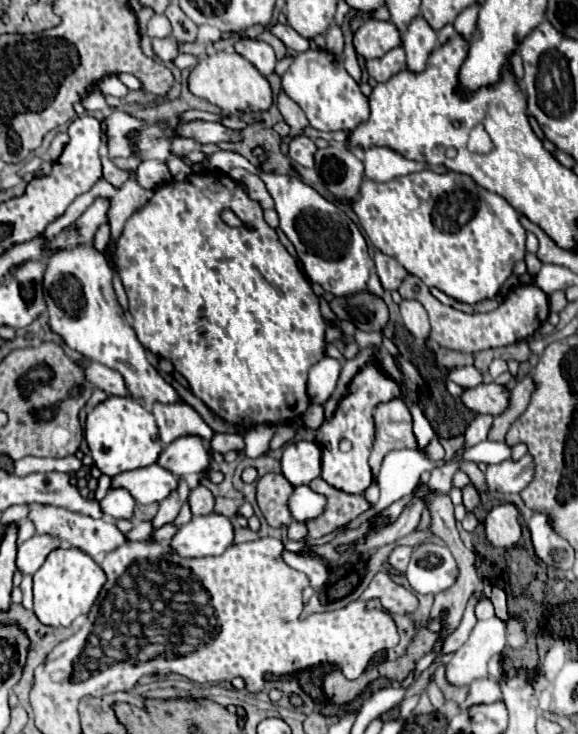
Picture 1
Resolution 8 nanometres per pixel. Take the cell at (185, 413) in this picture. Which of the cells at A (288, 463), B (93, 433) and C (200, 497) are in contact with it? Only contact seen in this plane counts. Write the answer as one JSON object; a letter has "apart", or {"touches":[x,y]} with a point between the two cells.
{"A":"apart","B":{"touches":[157,426]},"C":"apart"}

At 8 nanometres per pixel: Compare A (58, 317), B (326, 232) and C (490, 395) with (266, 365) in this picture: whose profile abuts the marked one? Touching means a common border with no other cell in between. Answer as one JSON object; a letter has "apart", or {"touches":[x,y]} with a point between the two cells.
{"A":{"touches":[135,335]},"B":{"touches":[301,268]},"C":"apart"}

